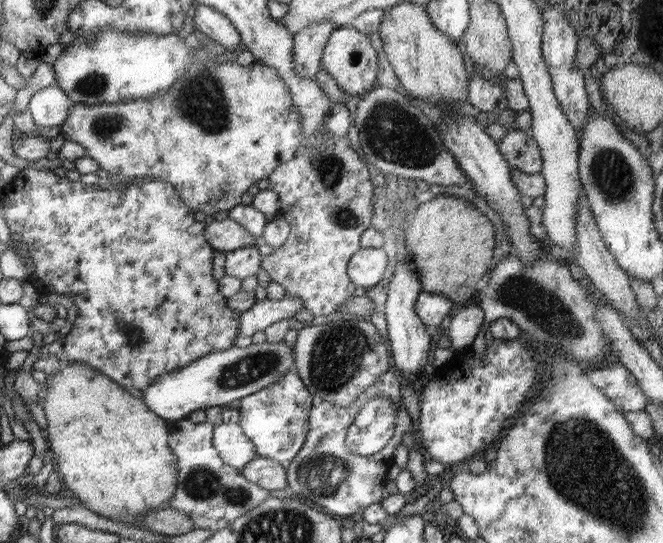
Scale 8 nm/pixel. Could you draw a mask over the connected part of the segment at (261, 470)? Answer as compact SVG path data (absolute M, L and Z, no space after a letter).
M256 456L241 474L265 490L288 490L286 468L274 459Z

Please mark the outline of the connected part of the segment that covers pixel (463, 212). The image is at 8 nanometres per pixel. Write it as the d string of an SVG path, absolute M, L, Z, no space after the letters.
M442 196L422 204L404 228L405 257L418 275L423 292L445 296L454 302L476 294L480 278L488 274L494 252L494 226L464 198Z

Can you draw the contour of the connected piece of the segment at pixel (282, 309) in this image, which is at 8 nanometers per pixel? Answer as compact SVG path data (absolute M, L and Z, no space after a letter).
M287 294L282 300L272 300L268 297L262 301L256 300L248 310L241 312L239 318L239 336L252 336L263 331L279 320L292 320L298 309L303 308L303 300L295 294Z

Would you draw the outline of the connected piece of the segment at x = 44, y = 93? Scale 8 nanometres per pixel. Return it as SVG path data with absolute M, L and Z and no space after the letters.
M54 84L36 92L25 108L38 127L60 127L74 103L58 84Z

